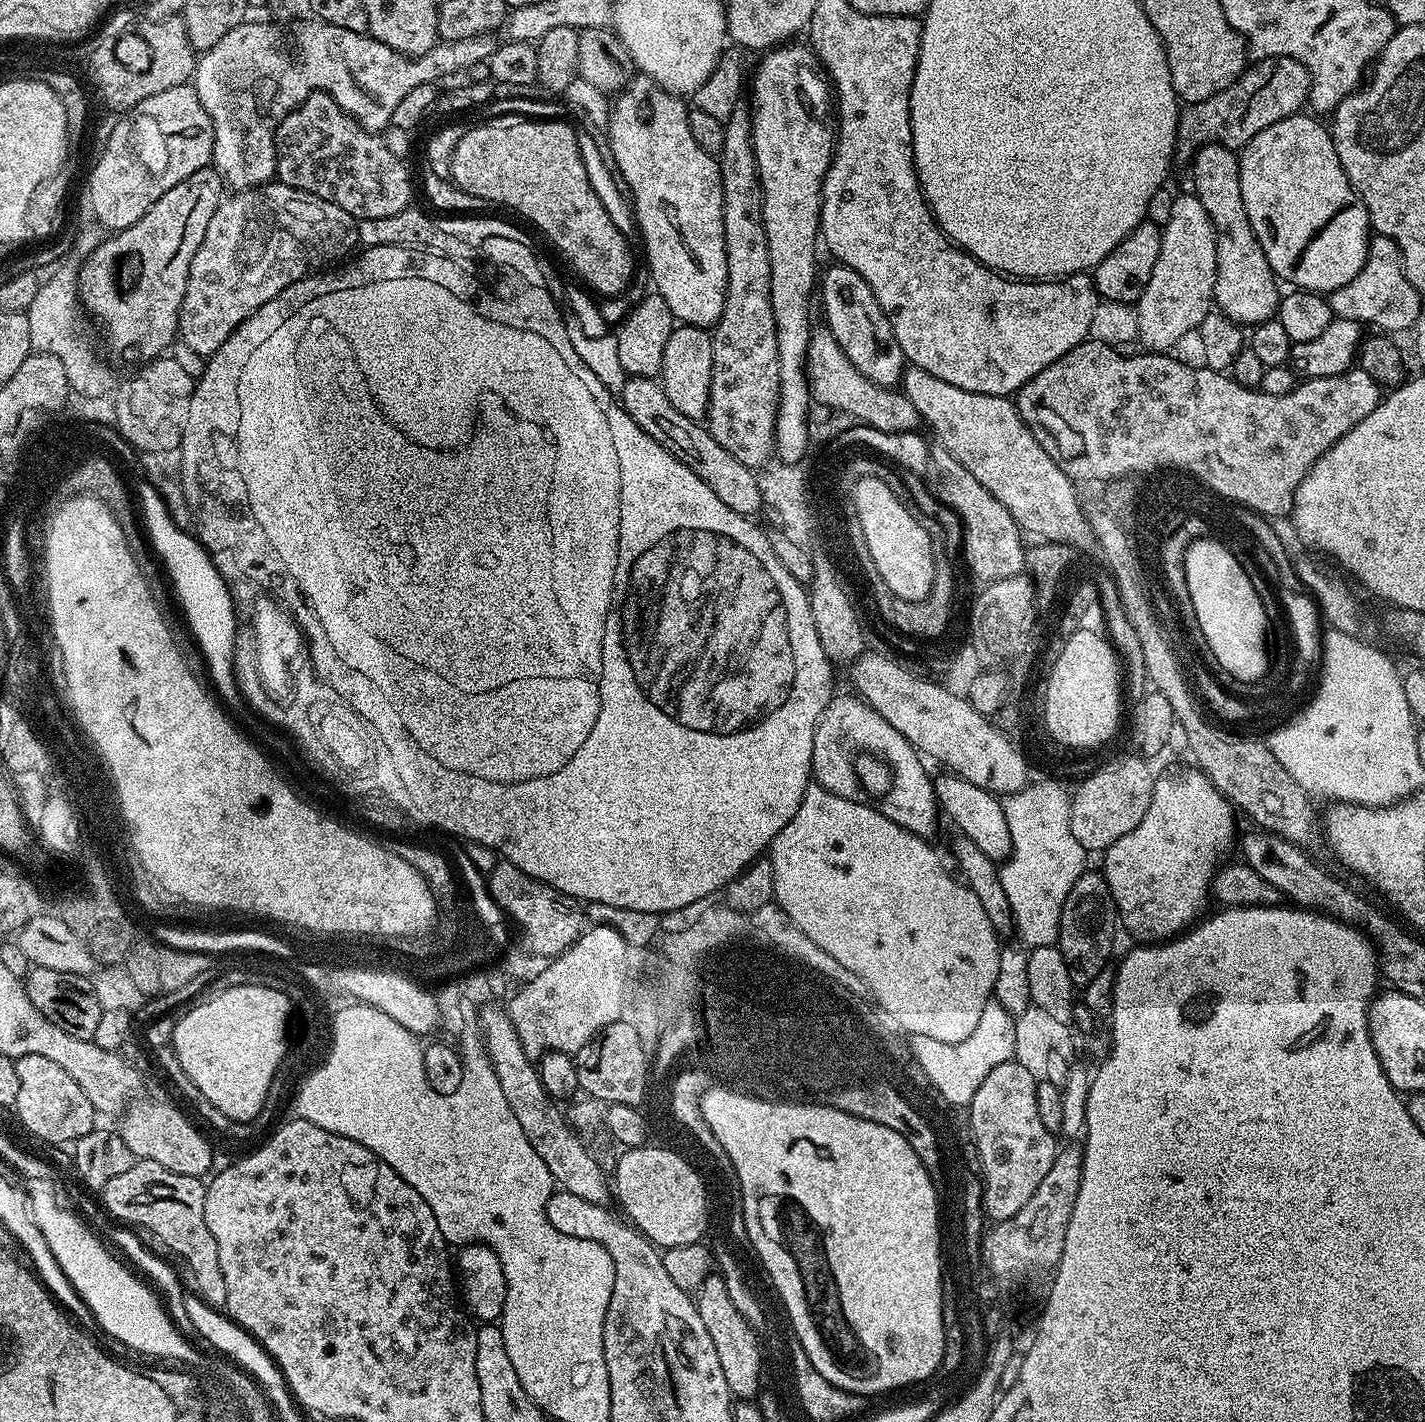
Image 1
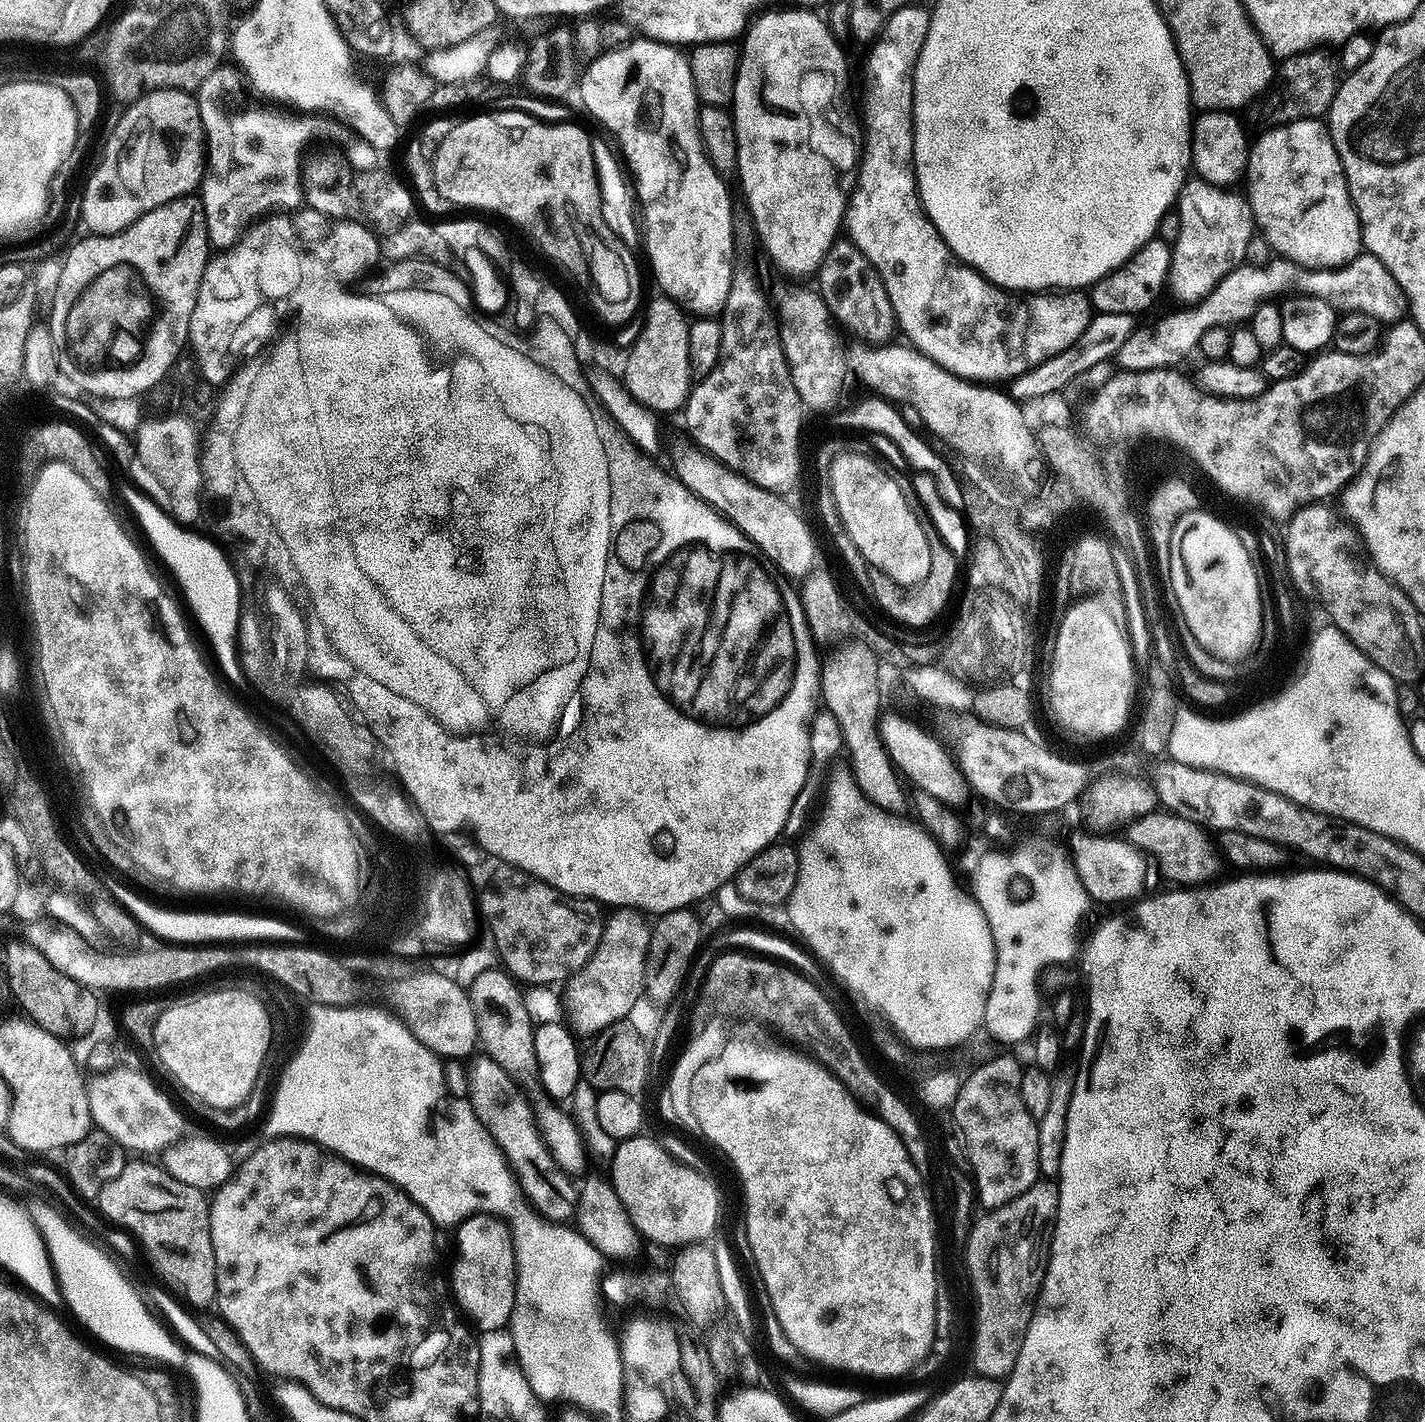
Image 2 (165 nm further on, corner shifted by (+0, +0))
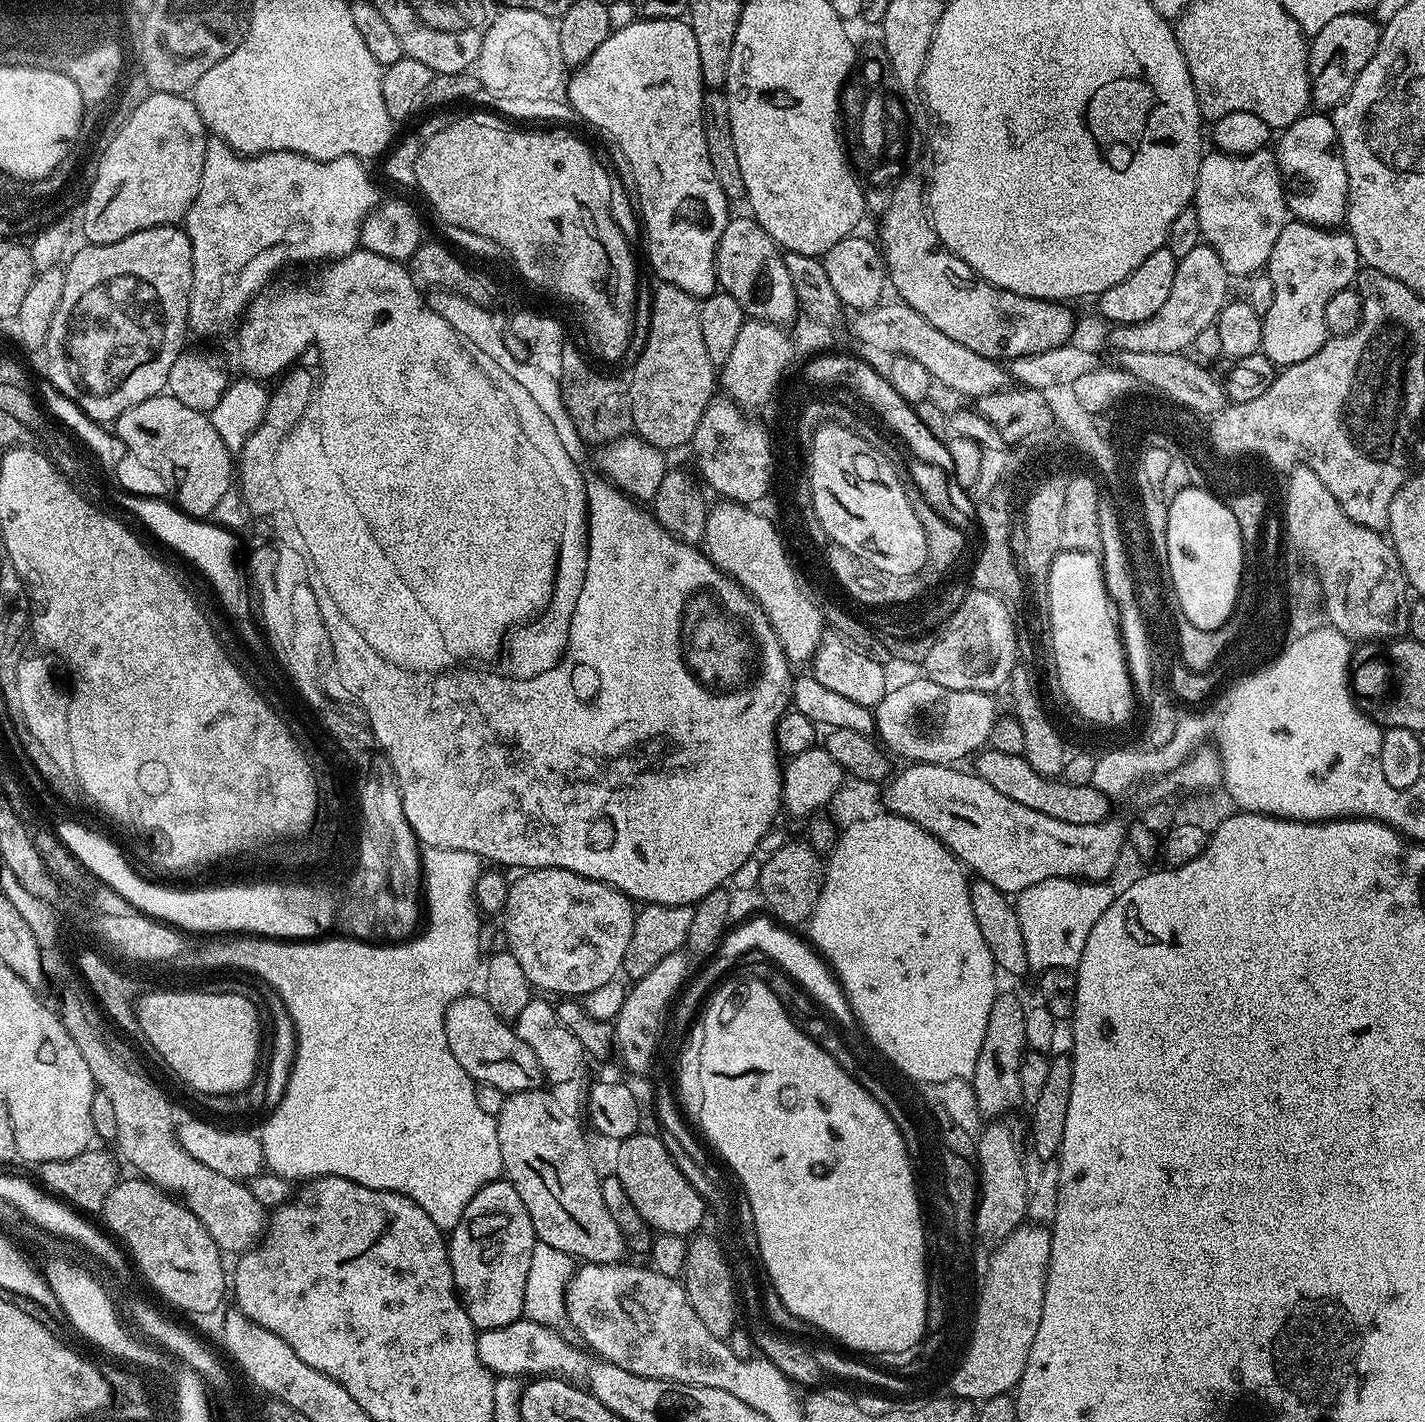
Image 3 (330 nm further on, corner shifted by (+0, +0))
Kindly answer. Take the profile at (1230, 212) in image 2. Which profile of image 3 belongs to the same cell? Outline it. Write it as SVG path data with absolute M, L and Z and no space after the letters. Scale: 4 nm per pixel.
M1268 150L1245 156L1211 151L1201 155L1194 197L1202 240L1222 258L1229 277L1248 278L1267 265L1270 250L1274 250L1274 242L1278 242L1278 234L1282 234L1290 216L1280 168L1275 155Z

